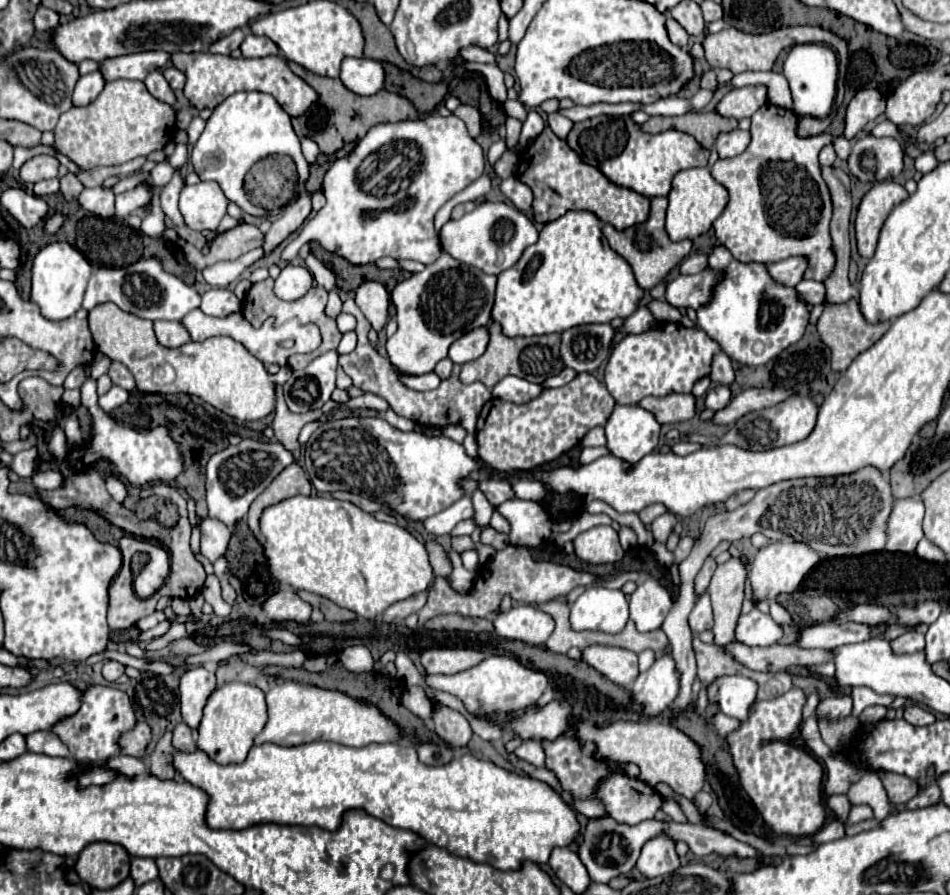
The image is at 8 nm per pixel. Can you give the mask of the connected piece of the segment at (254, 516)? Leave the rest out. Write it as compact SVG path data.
M290 464L286 466L272 482L270 486L250 504L250 510L246 514L246 520L248 520L248 526L250 530L258 536L258 518L262 514L262 510L274 502L280 502L282 498L290 498L290 496L298 496L298 494L304 494L308 496L310 494L310 482L308 478L304 476L304 470L298 466L298 464Z

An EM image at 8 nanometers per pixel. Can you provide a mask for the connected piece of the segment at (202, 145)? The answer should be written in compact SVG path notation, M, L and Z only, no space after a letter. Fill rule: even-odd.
M236 92L218 104L206 122L206 128L192 148L190 160L194 164L200 180L216 180L230 202L236 202L246 214L256 216L256 212L266 212L252 204L244 192L246 172L254 162L270 154L288 154L296 162L298 173L297 191L305 189L308 178L308 162L300 152L300 140L292 130L290 116L280 108L280 104L264 92Z

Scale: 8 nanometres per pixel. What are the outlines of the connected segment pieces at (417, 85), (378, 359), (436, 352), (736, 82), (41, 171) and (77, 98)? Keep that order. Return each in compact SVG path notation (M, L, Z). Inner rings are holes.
M388 62L384 64L384 72L386 72L384 88L408 98L420 114L434 112L434 108L444 100L444 96L448 92L446 82L438 82L438 84L422 82L422 80L414 78L410 72L404 72Z
M346 298L342 304L342 312L352 314L358 320L356 326L356 334L358 334L358 346L354 348L354 352L340 356L340 366L344 368L344 372L352 378L356 388L362 388L364 392L374 392L378 396L382 396L390 408L404 418L410 418L412 422L420 424L420 426L430 426L430 428L446 428L450 424L458 424L462 428L466 428L468 432L476 430L476 420L478 414L482 410L482 406L492 398L492 392L482 384L482 382L472 382L472 384L462 384L458 380L458 372L460 366L454 364L452 368L452 376L448 376L446 380L440 382L440 386L436 390L428 390L428 392L416 392L406 388L398 376L394 374L394 370L390 368L388 358L380 356L376 348L370 346L368 342L368 332L370 332L370 322L364 318L364 314L360 312L360 308L356 306L356 302L352 298Z
M446 252L422 272L398 282L390 292L398 320L398 330L386 342L390 362L406 374L432 372L436 362L448 356L448 348L454 340L474 328L488 326L494 288L496 276L482 274L482 270L466 266Z
M742 72L736 74L730 84L734 88L740 86L750 86L750 84L764 84L770 86L770 102L774 106L782 106L782 108L790 108L790 88L788 82L784 78L784 74L778 72Z
M34 156L28 162L24 162L24 166L20 168L20 178L26 184L36 184L40 180L48 180L48 178L56 178L58 176L58 160L54 156Z
M98 70L92 74L80 76L80 80L74 88L74 94L72 94L72 104L74 106L90 104L92 100L96 100L96 96L102 92L102 88L104 88L104 80L102 80L102 74Z

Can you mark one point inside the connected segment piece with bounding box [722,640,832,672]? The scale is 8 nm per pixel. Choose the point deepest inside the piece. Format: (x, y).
(775, 658)

